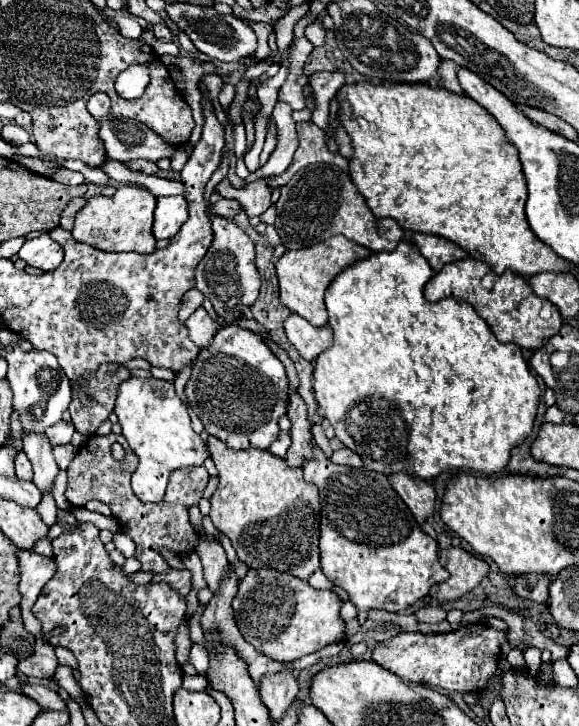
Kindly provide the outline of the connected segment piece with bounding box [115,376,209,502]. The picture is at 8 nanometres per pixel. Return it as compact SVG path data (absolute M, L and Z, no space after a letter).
M131 376L117 388L115 414L123 428L125 440L139 456L139 468L131 478L131 488L143 502L159 502L165 496L169 472L183 466L201 466L209 456L207 446L191 428L189 414L177 398L173 382L157 378L139 380Z

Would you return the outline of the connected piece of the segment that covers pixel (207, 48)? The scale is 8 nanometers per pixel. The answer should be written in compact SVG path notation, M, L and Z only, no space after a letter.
M169 4L167 14L193 40L193 44L213 60L239 62L247 56L253 56L257 50L257 36L253 28L237 16L225 16L215 8L197 8L193 4Z

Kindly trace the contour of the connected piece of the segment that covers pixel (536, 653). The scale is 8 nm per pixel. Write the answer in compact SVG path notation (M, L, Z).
M529 647L524 653L525 661L528 665L529 672L535 678L540 673L542 651L537 647Z

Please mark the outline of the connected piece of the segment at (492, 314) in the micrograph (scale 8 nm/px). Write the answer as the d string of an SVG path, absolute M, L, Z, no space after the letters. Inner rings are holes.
M477 260L449 262L427 282L425 298L429 302L439 302L443 298L469 302L479 312L479 316L487 320L499 342L513 342L525 350L541 348L543 340L549 340L553 332L561 330L563 318L557 308L548 300L541 300L523 276L513 272L505 272L501 276L493 274L493 290L485 290L485 282L489 282L487 264L479 264Z

